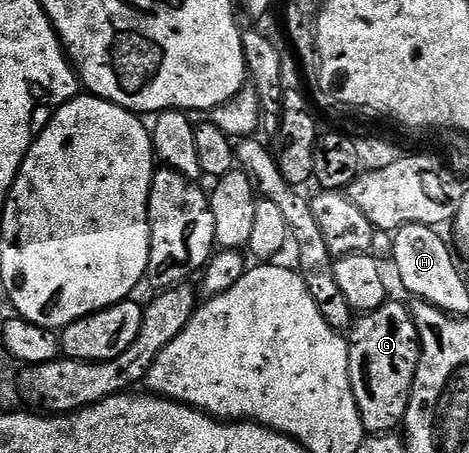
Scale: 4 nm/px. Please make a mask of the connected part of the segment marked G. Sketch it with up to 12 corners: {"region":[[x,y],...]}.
{"region":[[389,301],[350,331],[368,433],[403,424],[420,360],[411,310]]}

